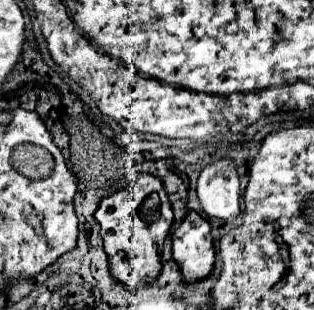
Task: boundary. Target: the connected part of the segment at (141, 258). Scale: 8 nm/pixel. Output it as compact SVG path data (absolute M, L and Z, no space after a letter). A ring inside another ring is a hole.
M142 173L132 187L126 187L124 191L118 191L116 195L102 199L102 203L96 211L96 221L100 223L100 235L104 241L104 251L108 255L108 267L110 267L110 273L114 279L124 283L128 289L136 289L144 283L154 281L160 275L162 245L170 233L170 225L174 223L172 205L168 201L168 195L166 195L160 179ZM152 193L156 193L160 197L160 215L152 223L148 223L142 217L140 207L142 207L144 199L150 197Z

